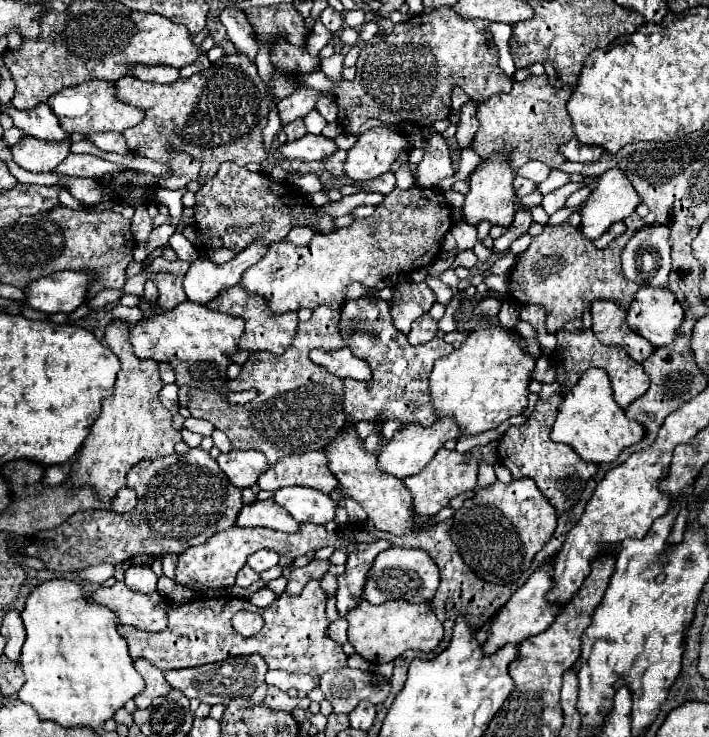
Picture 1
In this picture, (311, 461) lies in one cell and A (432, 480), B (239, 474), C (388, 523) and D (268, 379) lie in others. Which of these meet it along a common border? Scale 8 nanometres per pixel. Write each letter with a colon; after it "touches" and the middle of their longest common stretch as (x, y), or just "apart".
A: apart
B: touches (263, 473)
C: touches (329, 469)
D: touches (296, 454)

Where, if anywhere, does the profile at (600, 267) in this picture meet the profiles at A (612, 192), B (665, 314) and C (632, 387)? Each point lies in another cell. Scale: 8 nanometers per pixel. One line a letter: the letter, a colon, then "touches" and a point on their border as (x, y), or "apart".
A: touches (583, 235)
B: touches (633, 297)
C: touches (567, 322)

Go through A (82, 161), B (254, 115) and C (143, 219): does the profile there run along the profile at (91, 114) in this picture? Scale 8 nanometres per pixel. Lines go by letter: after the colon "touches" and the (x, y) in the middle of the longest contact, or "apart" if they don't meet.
A: apart
B: touches (130, 105)
C: apart

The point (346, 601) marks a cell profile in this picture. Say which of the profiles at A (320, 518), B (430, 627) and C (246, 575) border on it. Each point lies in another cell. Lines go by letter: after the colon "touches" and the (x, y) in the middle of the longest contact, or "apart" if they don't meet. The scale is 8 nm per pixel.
A: apart
B: touches (353, 607)
C: apart

